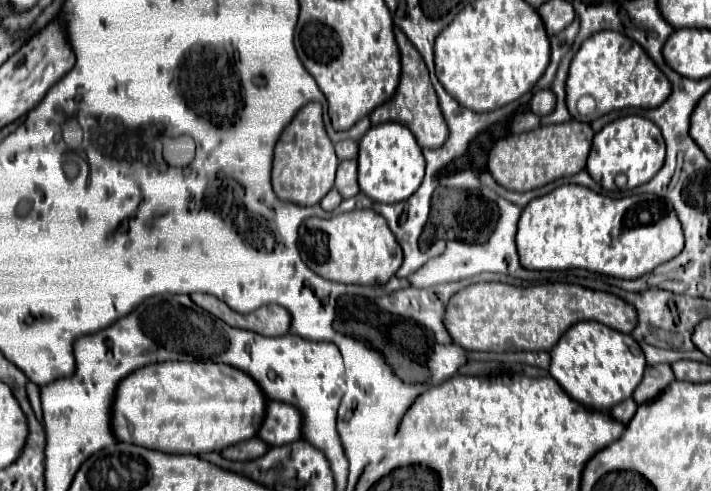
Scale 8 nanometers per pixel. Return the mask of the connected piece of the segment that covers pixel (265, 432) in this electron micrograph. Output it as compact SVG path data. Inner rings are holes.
M267 402L267 418L257 438L269 446L283 446L301 438L301 414L291 404Z

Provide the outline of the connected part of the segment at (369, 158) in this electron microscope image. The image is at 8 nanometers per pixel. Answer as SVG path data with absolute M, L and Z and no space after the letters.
M385 122L371 126L359 140L357 168L359 188L363 194L367 194L373 202L395 204L407 200L419 188L425 174L425 158L407 126L399 122Z

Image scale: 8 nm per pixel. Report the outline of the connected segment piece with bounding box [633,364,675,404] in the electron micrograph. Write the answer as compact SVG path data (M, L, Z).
M669 364L647 366L641 384L639 384L639 386L635 388L635 392L633 392L633 400L635 400L637 404L643 404L643 402L647 402L647 400L653 400L653 398L659 396L659 392L663 392L673 380L675 380L675 376L673 376L673 370L671 370Z

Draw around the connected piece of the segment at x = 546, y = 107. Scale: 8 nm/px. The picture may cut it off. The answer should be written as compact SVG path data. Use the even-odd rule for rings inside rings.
M537 90L529 100L529 110L537 116L547 116L555 110L555 94L551 90Z

